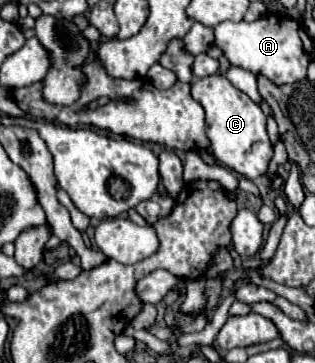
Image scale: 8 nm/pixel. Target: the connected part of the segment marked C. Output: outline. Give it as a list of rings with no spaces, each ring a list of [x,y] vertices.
[[[223,74],[193,80],[191,96],[205,108],[207,138],[211,140],[211,150],[219,164],[249,180],[263,176],[273,158],[273,146],[267,134],[267,116],[263,110],[247,94],[237,90]]]

